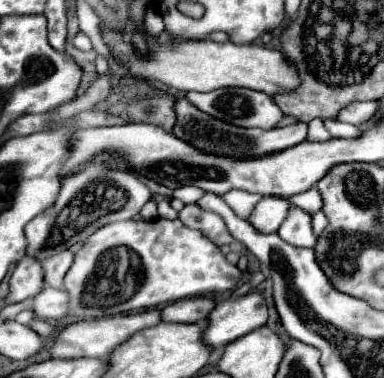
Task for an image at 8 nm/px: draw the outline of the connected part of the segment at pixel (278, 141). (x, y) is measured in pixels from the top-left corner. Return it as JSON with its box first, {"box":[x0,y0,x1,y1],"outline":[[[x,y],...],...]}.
{"box":[174,100,306,156],"outline":[[[178,100],[176,102],[176,116],[178,122],[174,126],[174,134],[182,138],[184,142],[190,142],[202,152],[210,154],[226,154],[226,156],[262,156],[270,152],[278,152],[290,146],[300,144],[306,138],[306,124],[296,122],[284,128],[272,128],[272,130],[262,130],[262,128],[238,128],[232,124],[226,124],[222,120],[210,118],[208,114],[202,114],[198,108],[190,106],[190,102]]]}

